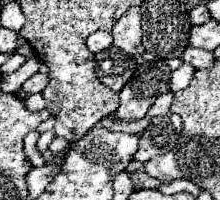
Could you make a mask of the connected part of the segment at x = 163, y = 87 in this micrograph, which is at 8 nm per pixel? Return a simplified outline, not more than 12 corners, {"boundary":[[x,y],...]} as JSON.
{"boundary":[[162,59],[138,65],[118,93],[116,115],[142,119],[170,89]]}

